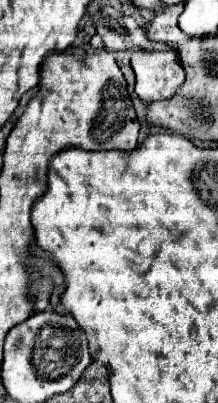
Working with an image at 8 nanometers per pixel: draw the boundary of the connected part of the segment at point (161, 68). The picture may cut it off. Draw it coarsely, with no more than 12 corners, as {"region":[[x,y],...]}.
{"region":[[132,51],[142,103],[170,99],[186,75],[178,55]]}

